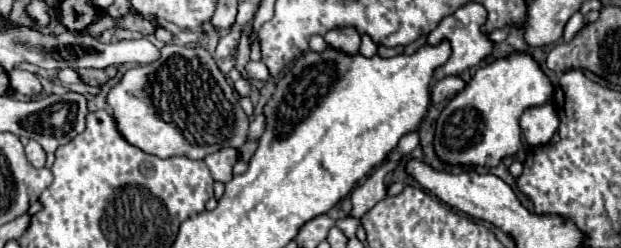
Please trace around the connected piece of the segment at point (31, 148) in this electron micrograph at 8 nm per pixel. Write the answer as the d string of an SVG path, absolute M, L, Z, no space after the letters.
M30 140L26 144L26 158L28 162L34 166L34 168L42 168L44 162L46 162L46 152L42 150L42 146L38 146L38 142Z

